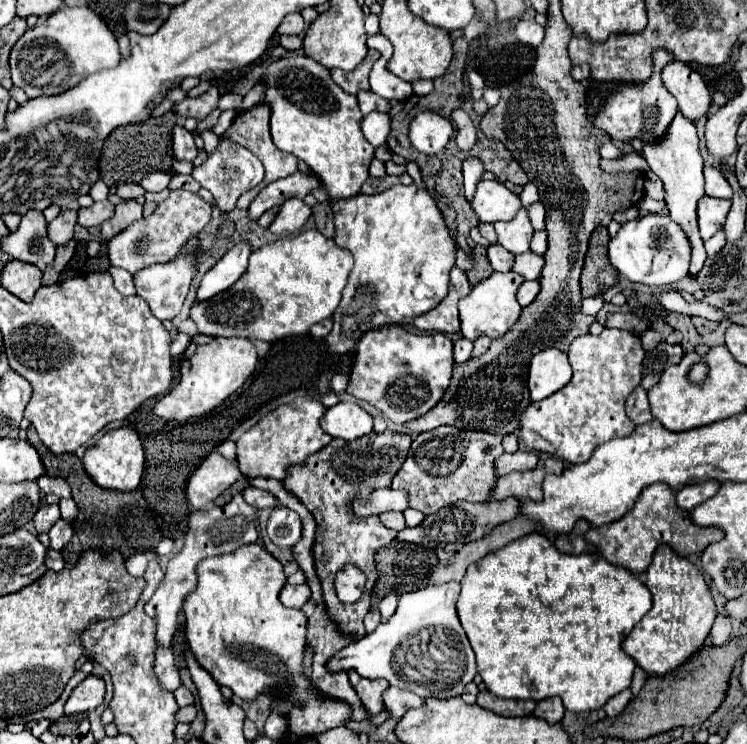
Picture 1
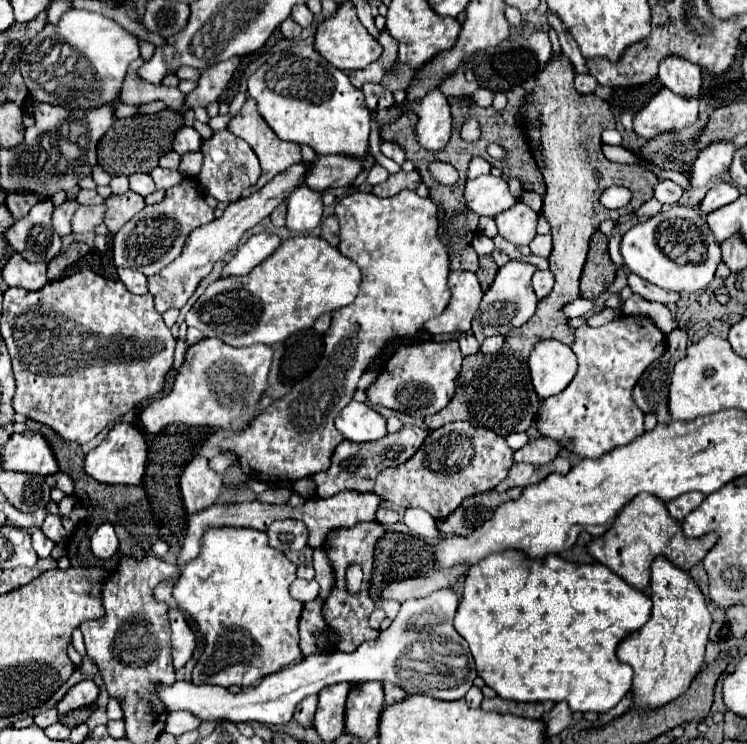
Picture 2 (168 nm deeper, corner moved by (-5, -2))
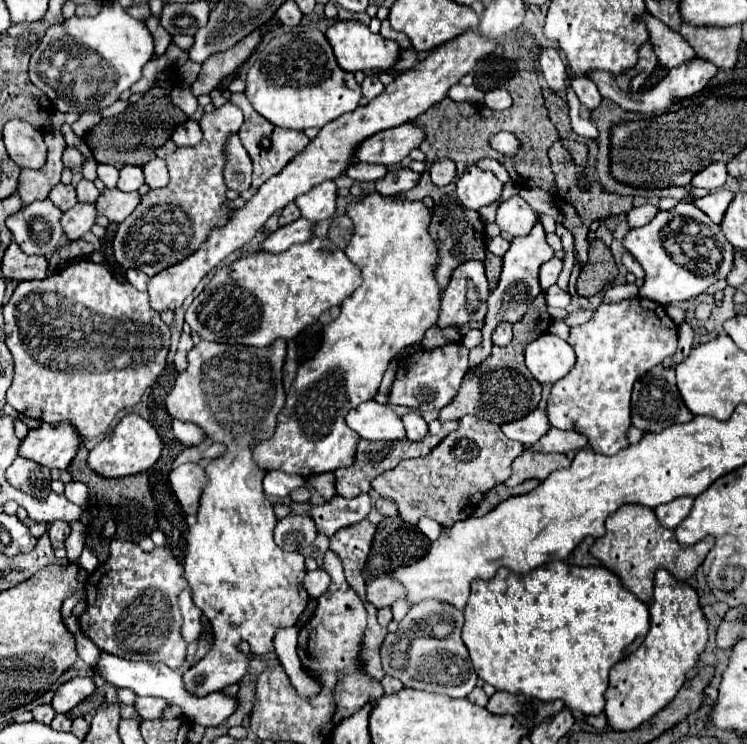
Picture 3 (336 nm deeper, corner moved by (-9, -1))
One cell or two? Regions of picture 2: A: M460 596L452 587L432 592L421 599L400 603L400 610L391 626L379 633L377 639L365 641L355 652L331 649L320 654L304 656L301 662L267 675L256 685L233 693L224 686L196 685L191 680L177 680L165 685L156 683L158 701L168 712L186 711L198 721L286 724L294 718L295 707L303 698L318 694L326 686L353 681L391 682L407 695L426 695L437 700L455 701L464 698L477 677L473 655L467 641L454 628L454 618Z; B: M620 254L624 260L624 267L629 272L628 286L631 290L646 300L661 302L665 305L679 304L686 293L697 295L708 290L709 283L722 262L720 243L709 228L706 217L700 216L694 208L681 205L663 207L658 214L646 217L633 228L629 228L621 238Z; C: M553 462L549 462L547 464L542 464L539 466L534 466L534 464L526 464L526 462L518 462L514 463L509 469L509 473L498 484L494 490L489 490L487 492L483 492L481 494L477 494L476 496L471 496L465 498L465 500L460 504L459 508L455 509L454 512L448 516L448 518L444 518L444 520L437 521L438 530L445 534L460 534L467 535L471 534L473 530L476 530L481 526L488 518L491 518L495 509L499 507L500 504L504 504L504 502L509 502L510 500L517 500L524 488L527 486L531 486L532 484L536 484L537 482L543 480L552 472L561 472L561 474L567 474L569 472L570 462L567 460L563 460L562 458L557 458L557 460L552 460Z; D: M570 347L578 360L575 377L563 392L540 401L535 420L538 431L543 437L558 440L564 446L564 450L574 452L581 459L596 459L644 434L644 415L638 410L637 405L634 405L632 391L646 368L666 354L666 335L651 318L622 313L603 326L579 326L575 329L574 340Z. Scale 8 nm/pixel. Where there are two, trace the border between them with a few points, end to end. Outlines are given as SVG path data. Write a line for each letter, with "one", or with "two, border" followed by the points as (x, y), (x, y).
A: one
B: two, border (629, 272), (636, 273), (646, 281), (650, 281), (662, 289), (677, 292), (681, 297)
C: two, border (523, 488), (520, 485), (516, 485), (502, 492), (494, 489)
D: one

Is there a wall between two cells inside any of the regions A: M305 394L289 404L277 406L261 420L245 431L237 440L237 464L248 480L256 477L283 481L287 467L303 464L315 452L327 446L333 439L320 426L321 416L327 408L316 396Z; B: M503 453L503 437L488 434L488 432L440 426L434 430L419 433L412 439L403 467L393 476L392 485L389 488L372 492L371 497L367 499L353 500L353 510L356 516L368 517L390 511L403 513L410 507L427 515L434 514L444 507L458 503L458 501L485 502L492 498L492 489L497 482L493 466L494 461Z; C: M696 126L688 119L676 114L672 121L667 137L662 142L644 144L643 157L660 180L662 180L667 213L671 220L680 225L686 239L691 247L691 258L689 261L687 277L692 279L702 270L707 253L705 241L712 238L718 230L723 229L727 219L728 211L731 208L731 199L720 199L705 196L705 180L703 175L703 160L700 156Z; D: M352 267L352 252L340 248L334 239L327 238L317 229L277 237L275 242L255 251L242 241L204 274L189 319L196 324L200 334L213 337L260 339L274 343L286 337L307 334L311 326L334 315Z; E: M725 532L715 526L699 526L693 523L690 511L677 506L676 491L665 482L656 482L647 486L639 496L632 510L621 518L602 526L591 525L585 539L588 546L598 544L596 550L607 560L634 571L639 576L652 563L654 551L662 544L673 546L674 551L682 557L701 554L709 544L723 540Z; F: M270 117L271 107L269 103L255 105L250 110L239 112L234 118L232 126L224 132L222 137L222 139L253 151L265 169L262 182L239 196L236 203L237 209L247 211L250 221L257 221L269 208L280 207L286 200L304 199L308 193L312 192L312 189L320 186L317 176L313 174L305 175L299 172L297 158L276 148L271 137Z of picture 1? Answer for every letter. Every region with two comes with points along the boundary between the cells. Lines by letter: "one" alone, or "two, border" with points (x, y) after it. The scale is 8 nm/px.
A: one
B: two, border (389, 488), (404, 491), (408, 495), (409, 506)
C: two, border (704, 196), (696, 204), (698, 232), (704, 241)
D: two, border (253, 251), (248, 256), (247, 266), (239, 278), (226, 291), (209, 299), (196, 301)
E: one
F: two, border (298, 171), (268, 183), (251, 200), (247, 210)

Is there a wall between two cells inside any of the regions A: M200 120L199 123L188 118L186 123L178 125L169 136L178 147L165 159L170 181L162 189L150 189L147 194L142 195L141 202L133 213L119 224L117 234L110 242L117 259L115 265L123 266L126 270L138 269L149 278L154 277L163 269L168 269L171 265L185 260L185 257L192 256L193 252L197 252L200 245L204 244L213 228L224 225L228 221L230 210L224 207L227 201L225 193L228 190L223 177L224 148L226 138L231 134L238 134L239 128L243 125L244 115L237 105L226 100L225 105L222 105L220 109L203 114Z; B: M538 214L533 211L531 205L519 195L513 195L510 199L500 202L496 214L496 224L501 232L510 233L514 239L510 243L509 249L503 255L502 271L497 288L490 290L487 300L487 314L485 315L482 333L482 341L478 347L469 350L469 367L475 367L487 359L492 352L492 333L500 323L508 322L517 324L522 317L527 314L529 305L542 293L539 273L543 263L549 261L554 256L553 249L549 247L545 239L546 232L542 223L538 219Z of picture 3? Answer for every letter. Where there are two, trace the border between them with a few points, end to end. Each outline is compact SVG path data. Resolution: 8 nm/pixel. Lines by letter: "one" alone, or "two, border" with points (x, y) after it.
A: two, border (200, 123), (202, 138), (198, 143), (178, 148)
B: two, border (538, 220), (527, 233), (514, 237)

